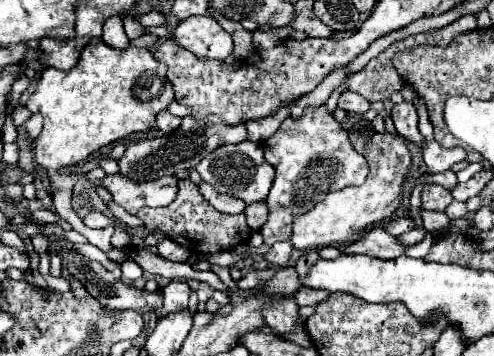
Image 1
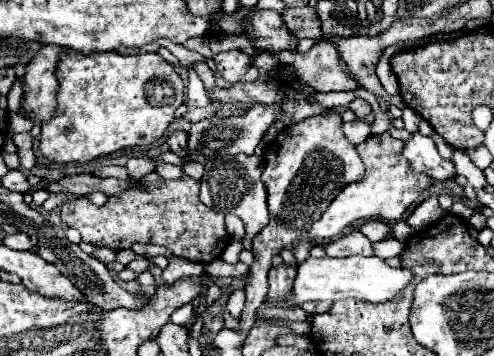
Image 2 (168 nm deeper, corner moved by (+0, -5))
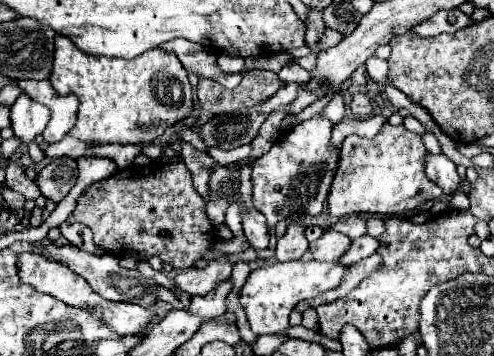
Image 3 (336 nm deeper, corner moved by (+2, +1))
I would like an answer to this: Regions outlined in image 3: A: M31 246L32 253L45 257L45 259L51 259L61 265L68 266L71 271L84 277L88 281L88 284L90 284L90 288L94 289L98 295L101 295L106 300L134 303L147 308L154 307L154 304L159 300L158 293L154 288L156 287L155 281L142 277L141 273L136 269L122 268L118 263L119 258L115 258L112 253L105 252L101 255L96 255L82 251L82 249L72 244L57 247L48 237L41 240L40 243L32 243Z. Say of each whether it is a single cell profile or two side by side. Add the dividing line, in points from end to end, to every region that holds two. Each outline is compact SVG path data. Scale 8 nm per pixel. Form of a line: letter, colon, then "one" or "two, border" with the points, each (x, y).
A: one

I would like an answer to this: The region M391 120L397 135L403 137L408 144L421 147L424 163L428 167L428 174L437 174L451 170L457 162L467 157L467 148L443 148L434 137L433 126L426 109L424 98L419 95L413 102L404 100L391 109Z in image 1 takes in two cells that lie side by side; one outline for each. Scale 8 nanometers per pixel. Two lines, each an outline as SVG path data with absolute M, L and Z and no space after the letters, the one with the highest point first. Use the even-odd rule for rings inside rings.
M419 95L414 98L414 105L417 107L419 117L419 131L420 135L424 137L424 142L421 151L424 158L424 163L428 167L428 174L437 174L437 172L444 172L451 170L457 162L464 161L467 157L467 148L459 146L455 148L443 148L440 146L434 137L433 126L426 109L424 98Z
M404 100L399 104L394 105L391 109L391 120L397 135L403 137L408 144L414 144L418 147L422 147L424 137L420 135L419 131L419 117L417 113L417 107L413 102Z

